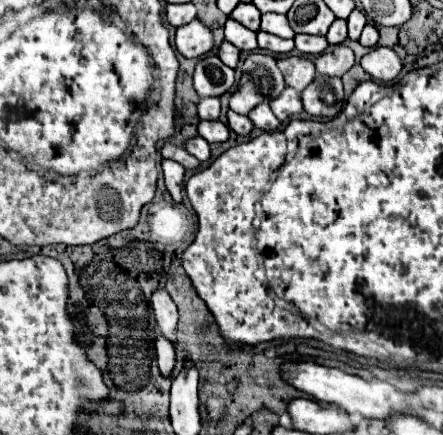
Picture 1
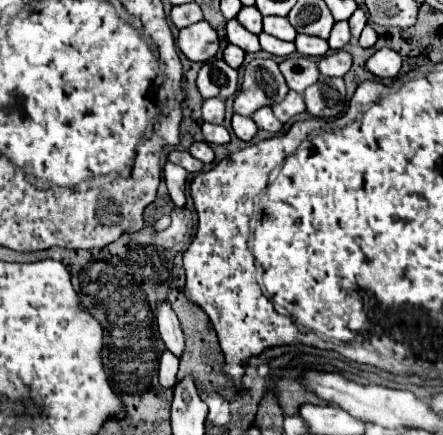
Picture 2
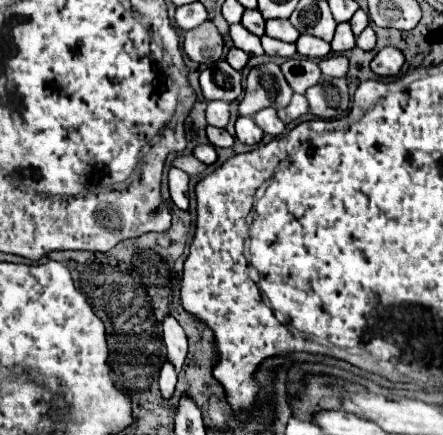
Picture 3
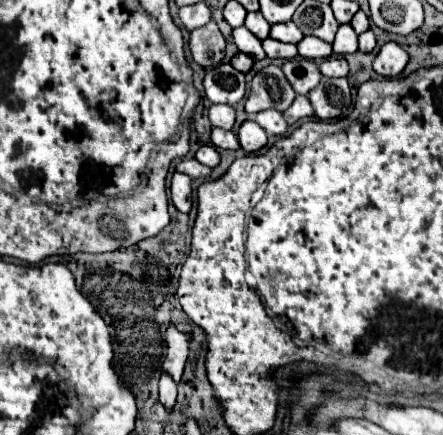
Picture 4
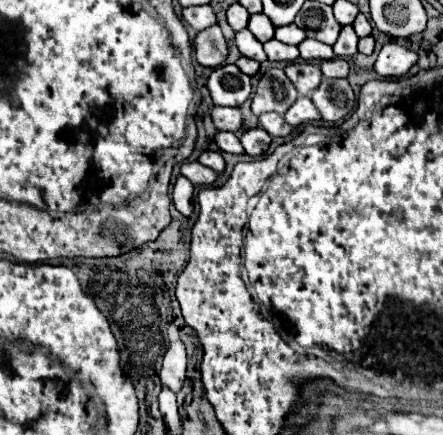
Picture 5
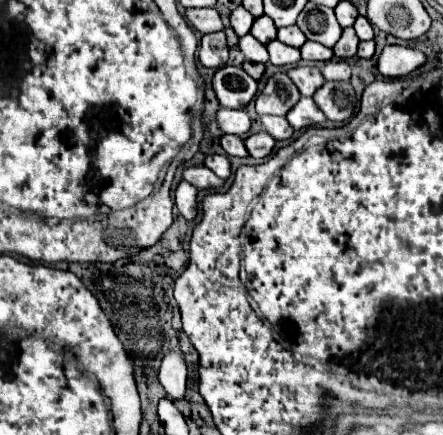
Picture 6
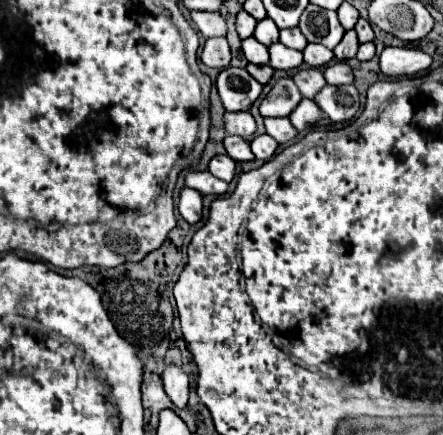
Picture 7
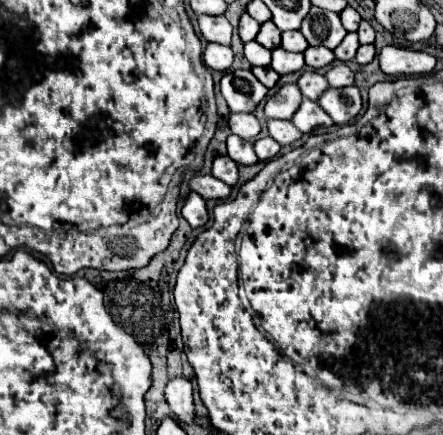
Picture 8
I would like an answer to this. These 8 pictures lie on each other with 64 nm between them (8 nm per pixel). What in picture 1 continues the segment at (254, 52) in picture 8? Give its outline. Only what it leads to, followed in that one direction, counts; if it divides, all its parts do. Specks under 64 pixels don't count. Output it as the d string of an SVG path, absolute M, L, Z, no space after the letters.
M228 18L228 22L226 22L226 40L232 42L240 50L254 52L258 48L258 44L256 44L256 32L244 28L240 22L236 22L232 18Z

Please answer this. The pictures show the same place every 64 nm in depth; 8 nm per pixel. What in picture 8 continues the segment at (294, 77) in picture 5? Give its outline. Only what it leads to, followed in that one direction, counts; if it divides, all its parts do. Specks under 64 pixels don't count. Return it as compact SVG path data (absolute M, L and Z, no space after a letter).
M308 70L308 72L304 72L304 74L300 76L298 88L302 90L302 94L304 94L306 98L310 98L310 100L316 102L316 100L322 96L322 92L328 88L328 82L326 82L326 78L324 78L322 74L318 74L318 72L314 72L314 70Z

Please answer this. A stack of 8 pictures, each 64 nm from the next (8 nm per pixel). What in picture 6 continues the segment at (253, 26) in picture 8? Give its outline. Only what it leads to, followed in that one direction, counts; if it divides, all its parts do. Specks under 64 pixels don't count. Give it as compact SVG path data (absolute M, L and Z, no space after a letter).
M240 6L240 8L236 8L236 12L232 12L230 20L232 20L234 32L236 32L238 36L244 36L244 34L250 32L252 22L254 22L254 16L252 16L248 10L244 10L244 8Z

